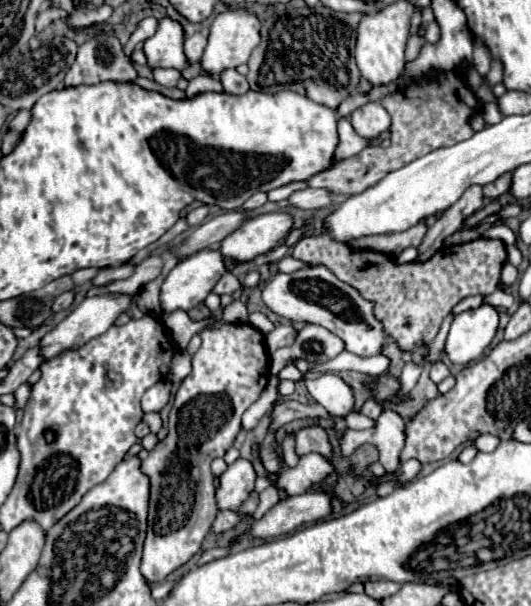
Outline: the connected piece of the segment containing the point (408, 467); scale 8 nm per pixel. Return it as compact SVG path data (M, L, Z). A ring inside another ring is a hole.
M407 459L407 461L401 461L401 463L399 463L399 467L397 467L395 473L385 473L385 475L381 475L381 477L375 475L369 483L371 483L371 487L377 487L377 485L381 485L381 483L391 481L391 483L395 483L395 485L399 485L399 487L405 487L405 485L409 485L409 483L419 475L419 471L421 471L419 459Z

